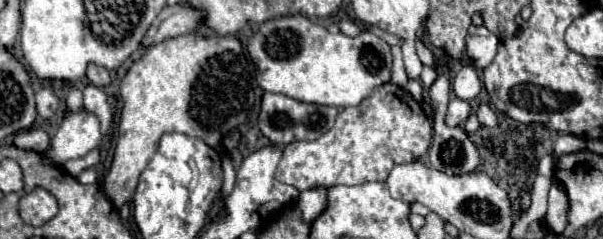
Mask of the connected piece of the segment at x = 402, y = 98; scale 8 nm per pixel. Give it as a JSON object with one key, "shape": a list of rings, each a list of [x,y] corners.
{"shape":[[[384,84],[378,86],[360,106],[350,106],[340,110],[336,124],[332,130],[322,134],[318,140],[312,142],[292,142],[284,148],[284,156],[278,164],[276,178],[284,184],[294,186],[298,192],[310,190],[310,188],[330,188],[336,184],[356,186],[364,182],[384,182],[394,168],[394,164],[402,162],[414,162],[422,158],[428,152],[432,140],[432,124],[426,118],[422,106],[400,86],[396,84]]]}

